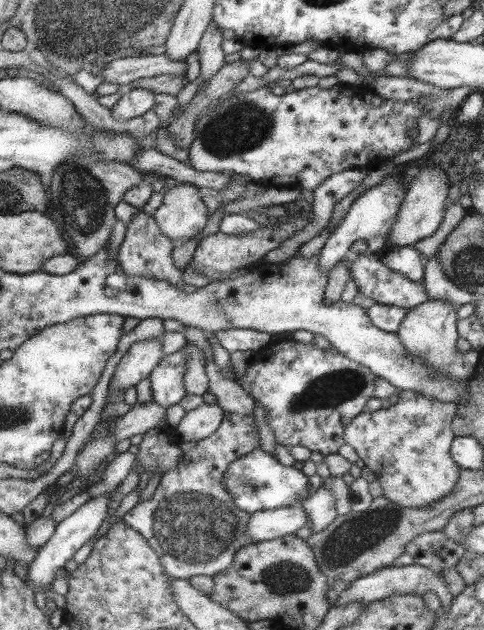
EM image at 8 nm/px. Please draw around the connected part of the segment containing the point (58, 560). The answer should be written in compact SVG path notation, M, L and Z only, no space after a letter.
M114 490L105 493L100 497L89 499L72 515L59 523L51 540L45 546L39 547L33 564L28 568L28 586L31 587L31 589L33 589L33 585L37 585L39 589L51 587L51 583L53 583L53 580L55 579L55 573L57 573L59 569L64 569L63 567L75 557L75 553L77 553L77 551L85 545L85 542L97 532L103 518L106 516L107 499L113 491Z

